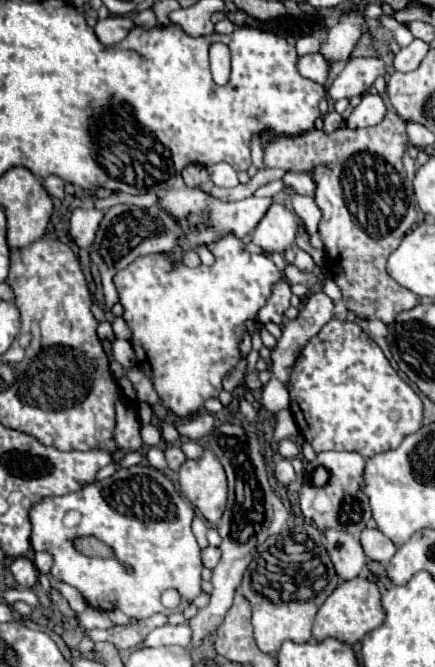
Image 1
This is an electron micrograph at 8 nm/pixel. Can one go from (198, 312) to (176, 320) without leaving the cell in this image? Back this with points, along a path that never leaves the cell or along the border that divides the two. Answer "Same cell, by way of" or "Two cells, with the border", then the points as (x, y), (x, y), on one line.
Same cell, by way of (196, 314)

